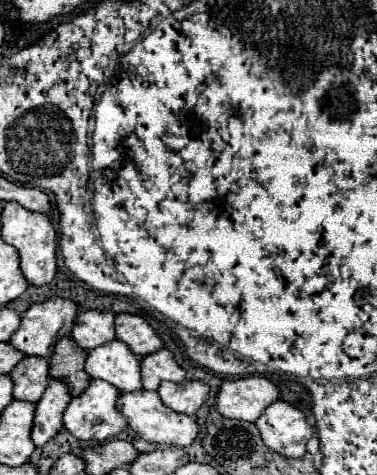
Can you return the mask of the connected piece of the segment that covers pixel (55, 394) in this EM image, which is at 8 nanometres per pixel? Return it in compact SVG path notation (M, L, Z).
M50 380L42 400L36 404L36 416L32 428L32 440L36 446L44 446L64 428L62 414L68 408L70 400L72 396L68 392L68 386L62 380Z

